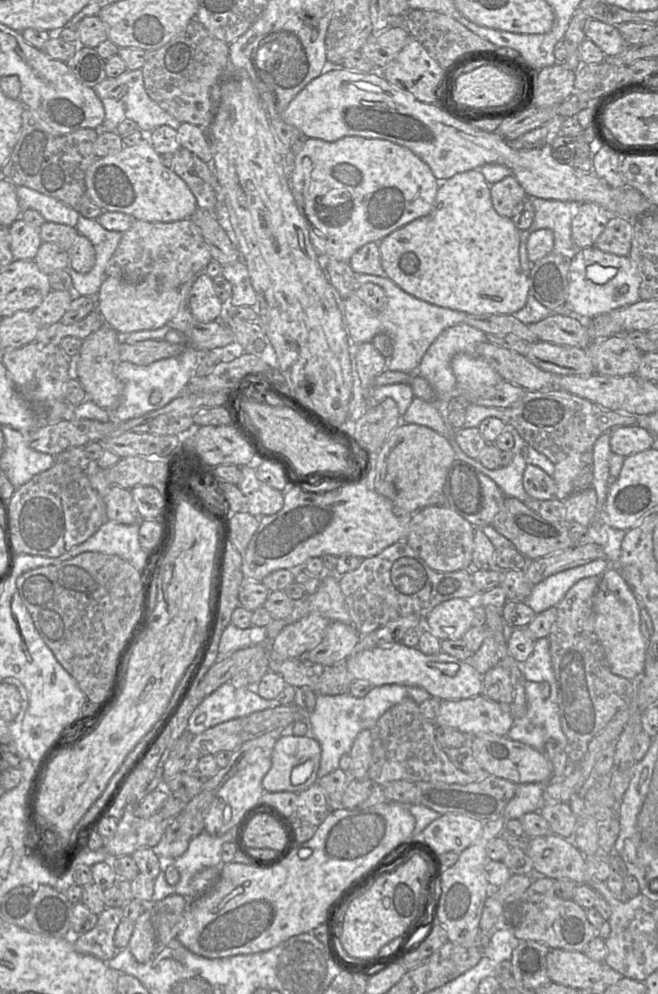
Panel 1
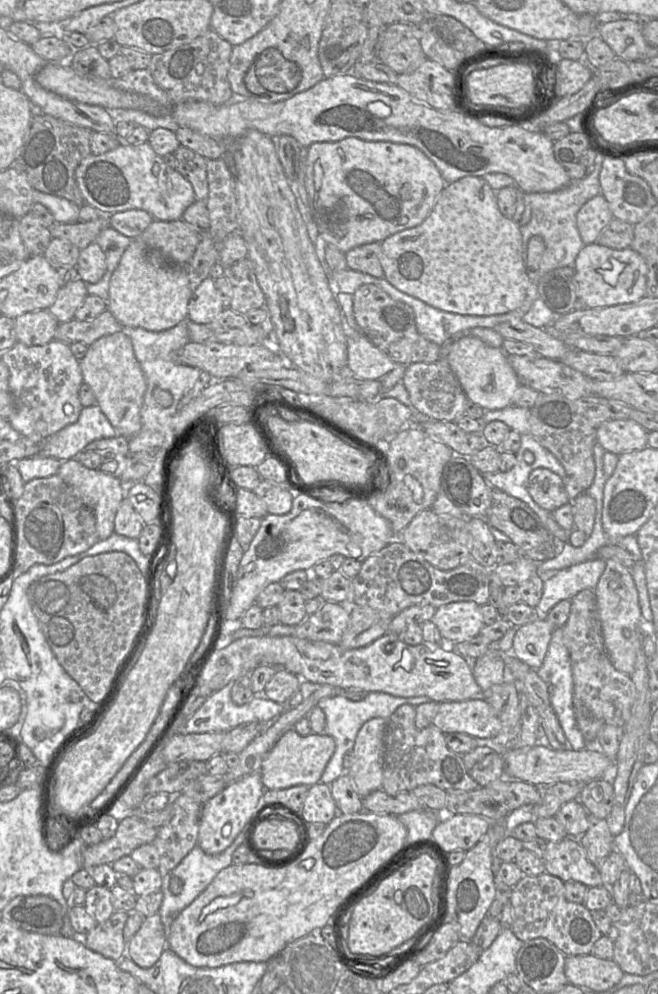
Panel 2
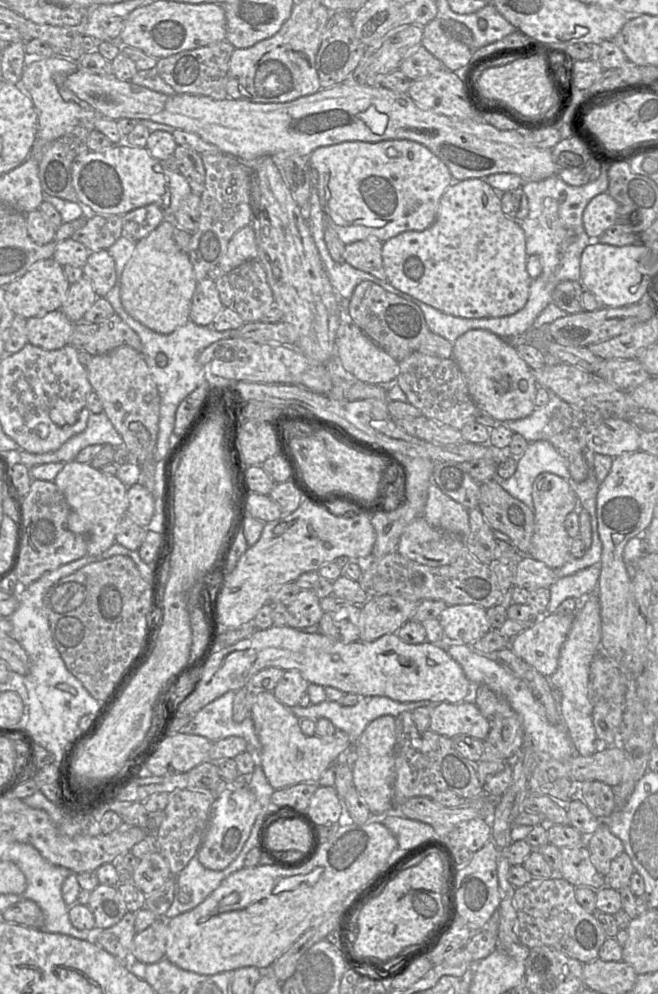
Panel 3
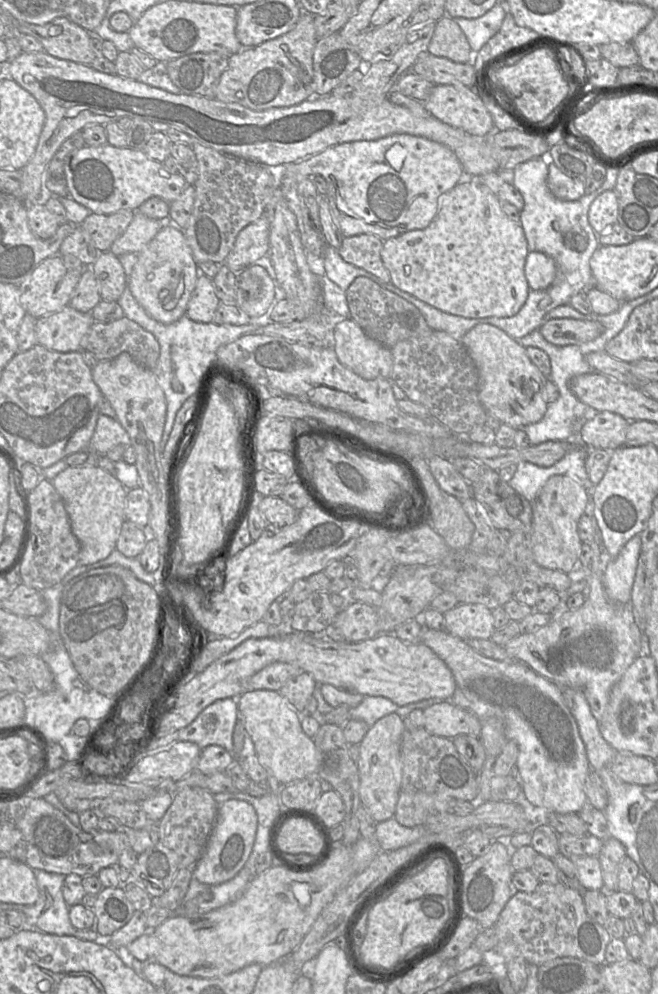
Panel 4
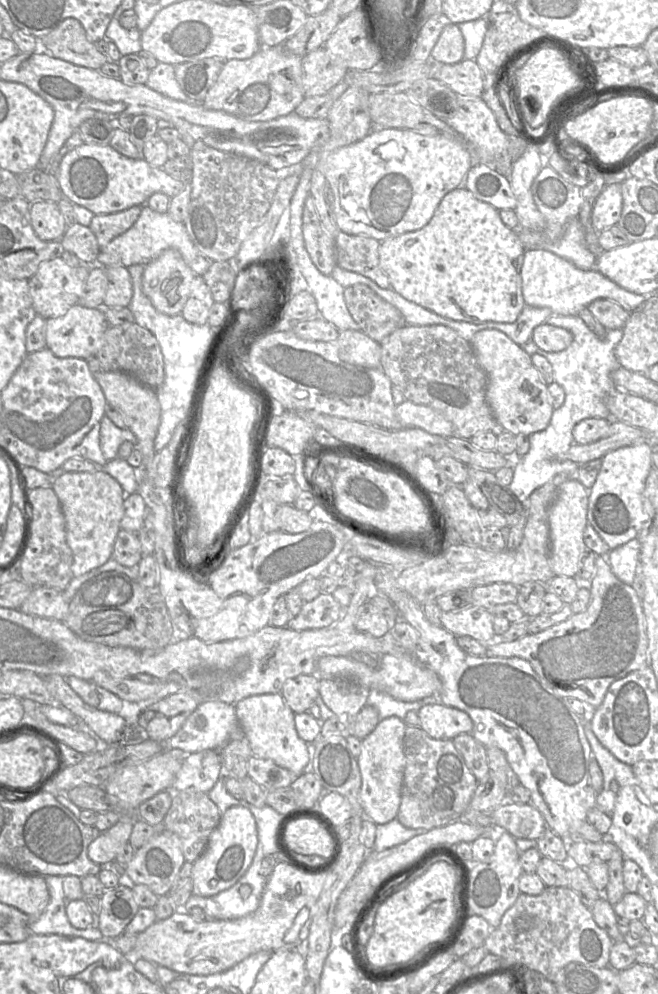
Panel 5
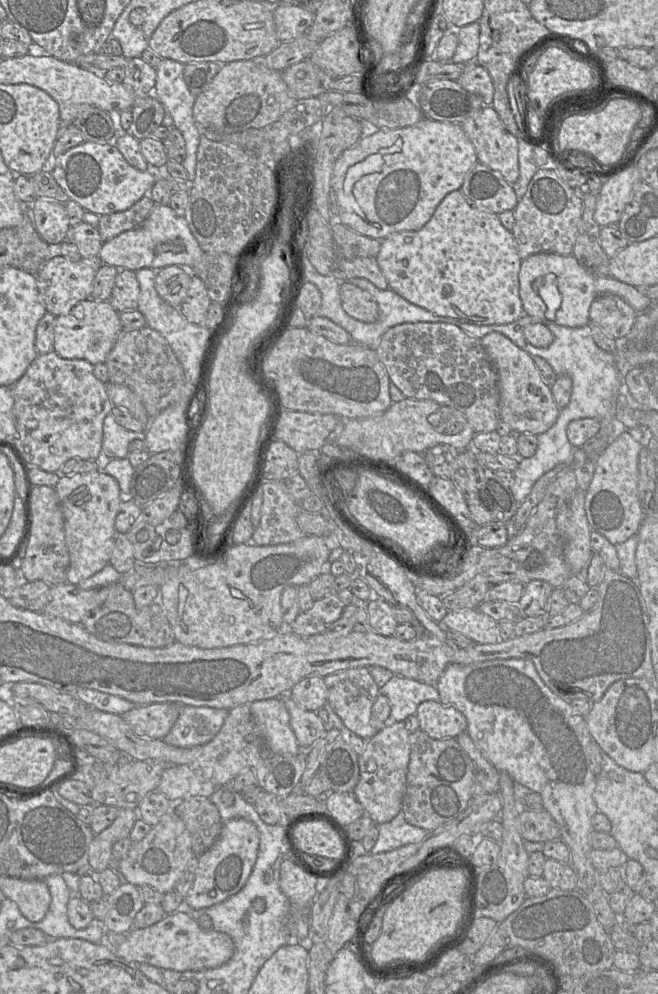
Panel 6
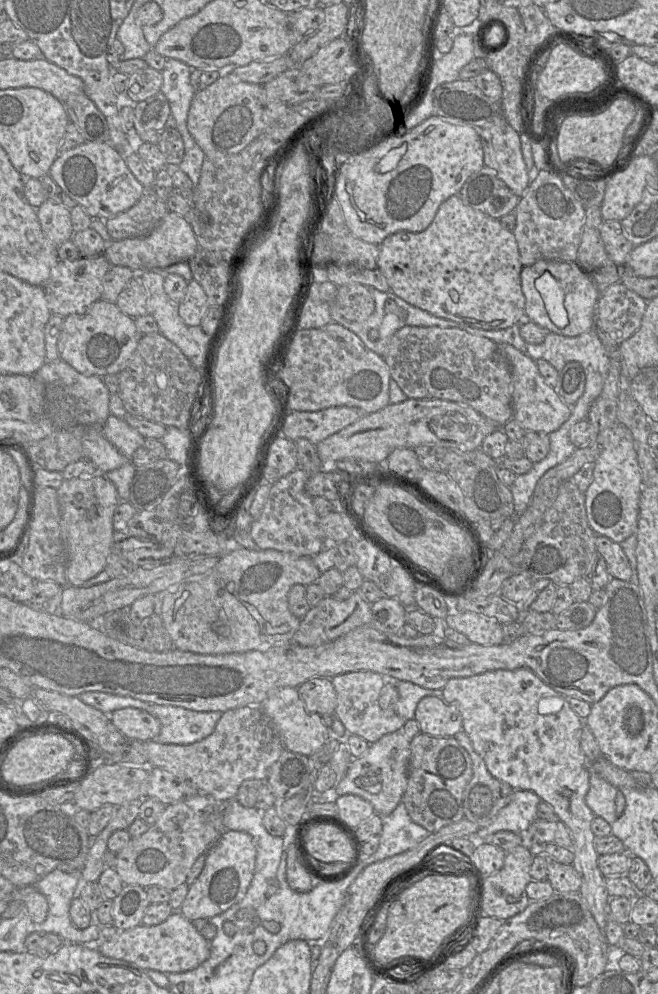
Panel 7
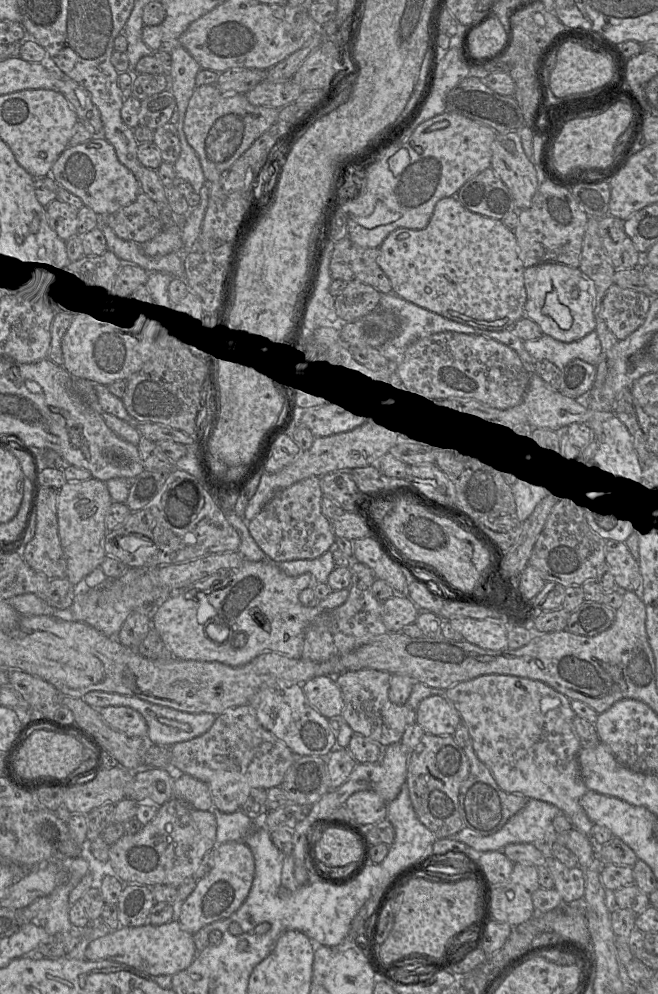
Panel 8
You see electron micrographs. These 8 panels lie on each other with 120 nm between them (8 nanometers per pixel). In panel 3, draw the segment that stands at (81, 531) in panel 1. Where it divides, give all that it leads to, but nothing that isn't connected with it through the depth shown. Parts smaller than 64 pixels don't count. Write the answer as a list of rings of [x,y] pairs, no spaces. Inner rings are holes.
[[[32,480],[28,495],[21,502],[23,540],[15,571],[20,587],[27,587],[46,572],[87,555],[85,536],[68,529],[69,506],[54,481]]]

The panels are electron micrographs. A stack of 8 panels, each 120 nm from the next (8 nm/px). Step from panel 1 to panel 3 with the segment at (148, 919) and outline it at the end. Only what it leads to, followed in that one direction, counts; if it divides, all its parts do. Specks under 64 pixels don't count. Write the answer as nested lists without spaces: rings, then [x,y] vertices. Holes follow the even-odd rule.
[[[158,918],[134,937],[131,955],[139,962],[153,964],[165,957],[168,936],[168,918]]]

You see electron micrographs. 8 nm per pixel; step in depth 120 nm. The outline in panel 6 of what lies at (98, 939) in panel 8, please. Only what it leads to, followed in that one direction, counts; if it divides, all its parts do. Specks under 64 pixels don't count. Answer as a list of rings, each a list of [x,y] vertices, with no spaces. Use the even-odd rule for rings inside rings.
[[[184,906],[171,914],[166,914],[159,922],[142,929],[131,929],[115,954],[137,964],[146,963],[161,970],[175,971],[206,970],[226,963],[234,952],[232,938],[215,929],[204,930],[189,914]]]

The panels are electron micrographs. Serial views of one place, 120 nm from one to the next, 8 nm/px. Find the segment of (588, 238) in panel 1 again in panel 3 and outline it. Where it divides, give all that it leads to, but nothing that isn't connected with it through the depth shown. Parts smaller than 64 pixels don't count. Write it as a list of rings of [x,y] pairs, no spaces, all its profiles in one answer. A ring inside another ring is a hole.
[[[607,194],[590,200],[582,215],[583,227],[591,240],[598,239],[603,232],[617,222],[614,202]]]

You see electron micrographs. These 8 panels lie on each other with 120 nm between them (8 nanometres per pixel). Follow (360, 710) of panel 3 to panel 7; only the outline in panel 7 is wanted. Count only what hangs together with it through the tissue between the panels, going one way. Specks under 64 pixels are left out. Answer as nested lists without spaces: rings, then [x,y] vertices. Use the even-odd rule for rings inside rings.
[[[385,677],[386,683],[392,682],[398,689],[399,701],[396,713],[405,720],[415,718],[416,708],[420,700],[427,696],[435,696],[444,699],[441,689],[425,689],[409,681],[402,681],[392,677]]]

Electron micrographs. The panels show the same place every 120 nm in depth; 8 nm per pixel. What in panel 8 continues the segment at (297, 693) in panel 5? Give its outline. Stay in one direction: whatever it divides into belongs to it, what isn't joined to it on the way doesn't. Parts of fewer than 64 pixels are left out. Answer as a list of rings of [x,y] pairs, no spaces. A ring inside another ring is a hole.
[[[316,676],[302,685],[304,694],[312,707],[327,719],[340,716],[344,699],[335,676]]]

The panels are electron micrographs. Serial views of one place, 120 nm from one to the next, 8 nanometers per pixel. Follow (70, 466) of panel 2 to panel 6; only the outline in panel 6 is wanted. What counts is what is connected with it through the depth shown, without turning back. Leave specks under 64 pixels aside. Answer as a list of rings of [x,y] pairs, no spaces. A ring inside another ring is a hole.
[[[100,471],[61,476],[55,491],[63,513],[70,557],[67,583],[78,585],[110,564],[116,537],[115,519],[125,496],[116,479]]]

